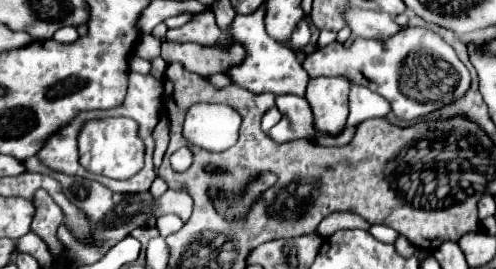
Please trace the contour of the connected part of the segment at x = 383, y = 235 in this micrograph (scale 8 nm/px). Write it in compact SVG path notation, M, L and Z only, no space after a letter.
M383 224L371 226L369 232L371 232L379 242L385 242L385 244L395 244L395 240L397 240L397 236L399 236L397 230L393 230L393 228L389 228L389 226L383 226Z

